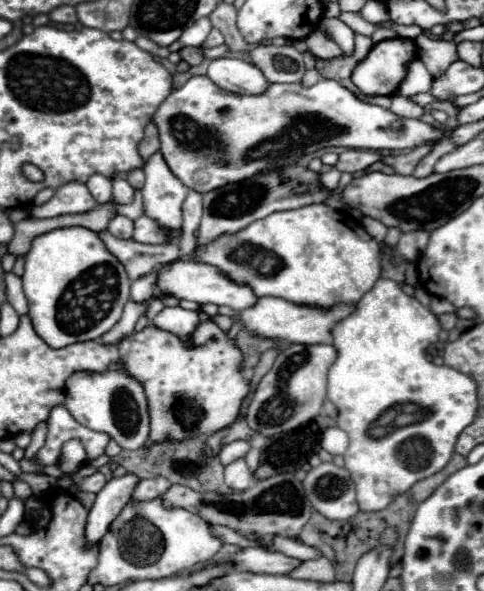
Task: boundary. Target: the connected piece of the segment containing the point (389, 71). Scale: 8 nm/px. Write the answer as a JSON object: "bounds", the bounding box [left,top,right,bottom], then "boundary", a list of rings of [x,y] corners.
{"bounds":[351,37,417,95],"boundary":[[[395,37],[379,41],[367,57],[353,69],[351,81],[365,95],[397,95],[409,59],[417,57],[417,47],[411,39]]]}

